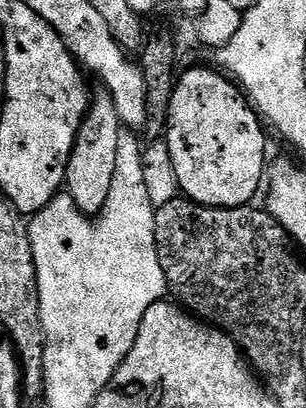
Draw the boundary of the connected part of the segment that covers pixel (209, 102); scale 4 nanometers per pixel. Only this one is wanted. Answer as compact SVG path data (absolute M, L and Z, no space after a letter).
M191 67L184 75L178 76L167 114L165 144L167 143L167 151L171 154L175 179L183 190L180 192L186 198L206 207L246 207L258 191L260 194L265 183L265 168L269 163L267 135L263 132L265 123L238 82L232 81L222 70L216 70Z

